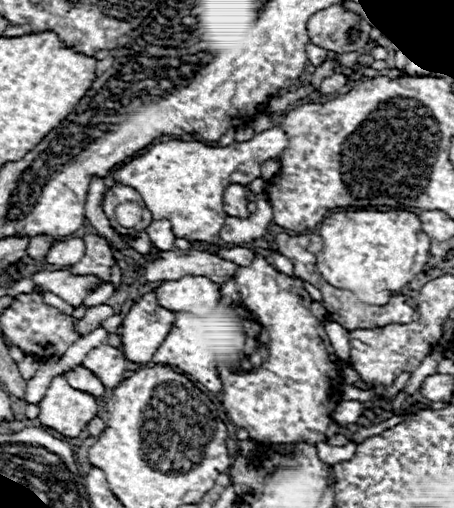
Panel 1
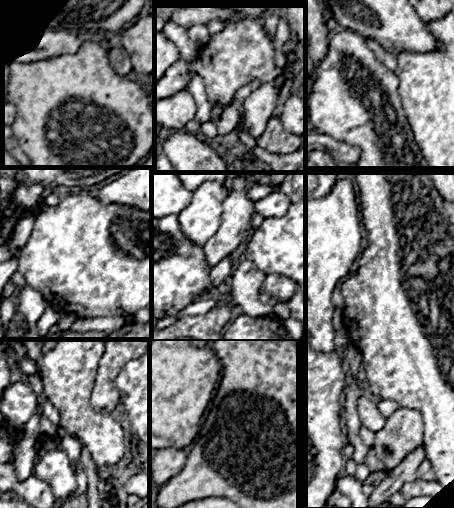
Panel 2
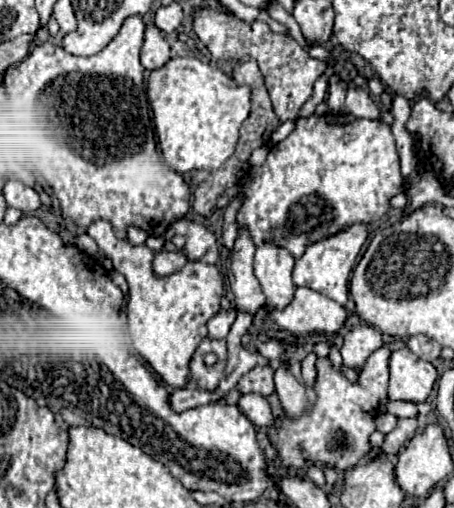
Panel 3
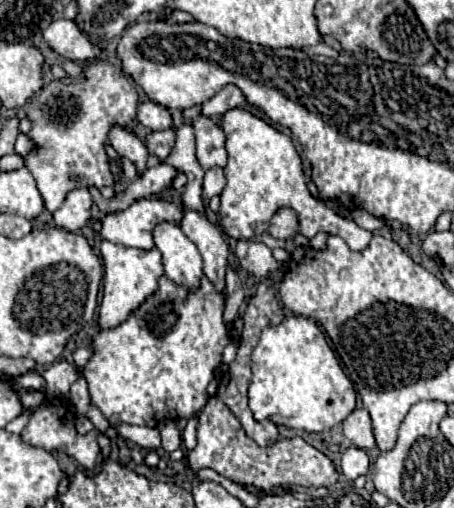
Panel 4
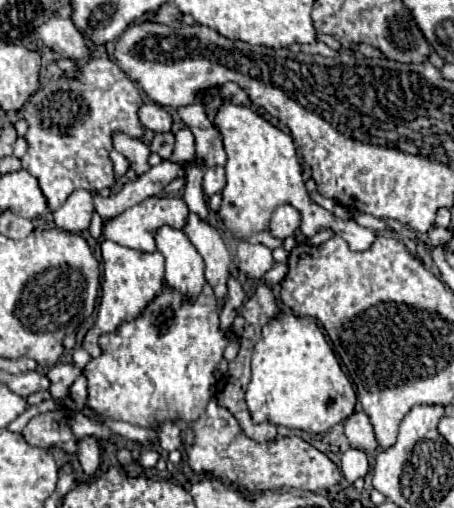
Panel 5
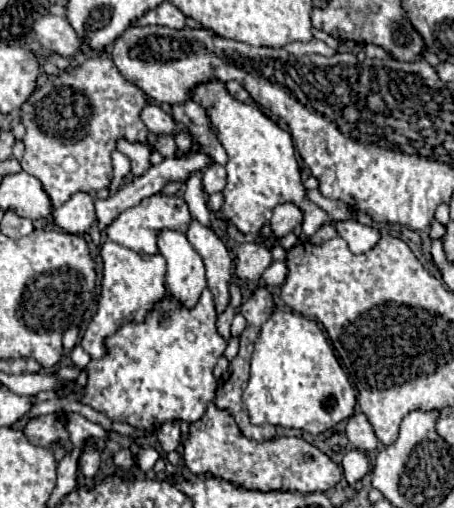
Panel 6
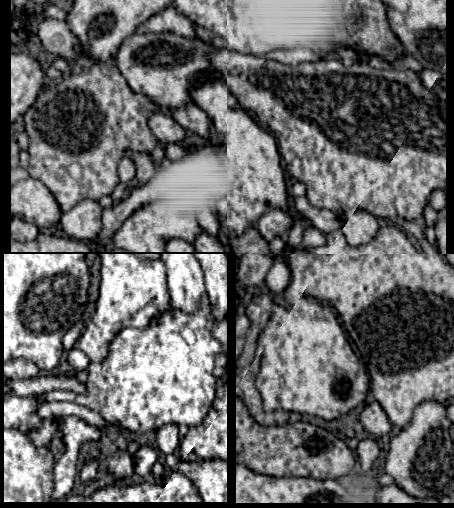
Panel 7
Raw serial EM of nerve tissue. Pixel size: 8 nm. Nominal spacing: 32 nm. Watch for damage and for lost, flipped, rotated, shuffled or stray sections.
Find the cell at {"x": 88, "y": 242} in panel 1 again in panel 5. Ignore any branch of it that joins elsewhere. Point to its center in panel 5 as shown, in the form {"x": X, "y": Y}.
{"x": 161, "y": 143}

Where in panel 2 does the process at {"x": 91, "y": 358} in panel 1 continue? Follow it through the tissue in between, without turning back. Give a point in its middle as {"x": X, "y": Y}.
{"x": 177, "y": 111}

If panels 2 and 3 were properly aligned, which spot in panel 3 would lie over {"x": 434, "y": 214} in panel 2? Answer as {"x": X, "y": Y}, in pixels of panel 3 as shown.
{"x": 85, "y": 405}

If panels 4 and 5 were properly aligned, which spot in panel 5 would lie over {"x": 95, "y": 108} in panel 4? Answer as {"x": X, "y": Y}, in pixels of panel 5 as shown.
{"x": 95, "y": 108}

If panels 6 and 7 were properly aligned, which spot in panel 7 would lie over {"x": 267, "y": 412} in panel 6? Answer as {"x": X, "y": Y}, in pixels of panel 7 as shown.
{"x": 280, "y": 397}

